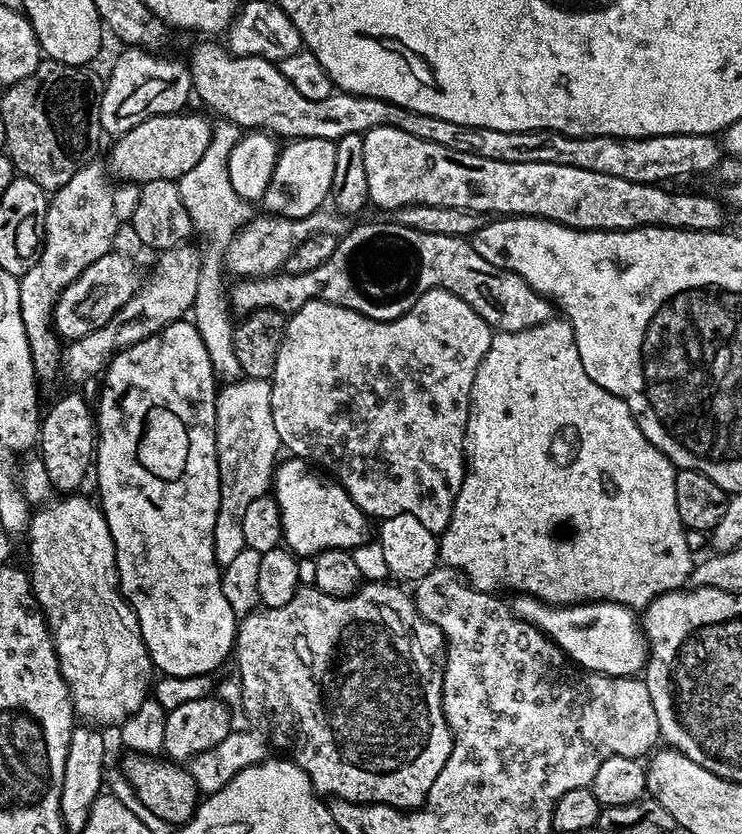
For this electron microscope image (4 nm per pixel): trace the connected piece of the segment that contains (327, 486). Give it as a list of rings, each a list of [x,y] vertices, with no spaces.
[[[281,459],[274,469],[274,495],[280,511],[283,543],[300,558],[315,557],[316,553],[325,552],[327,548],[351,550],[369,543],[369,517],[350,498],[340,481],[321,474],[309,461],[287,459]]]

